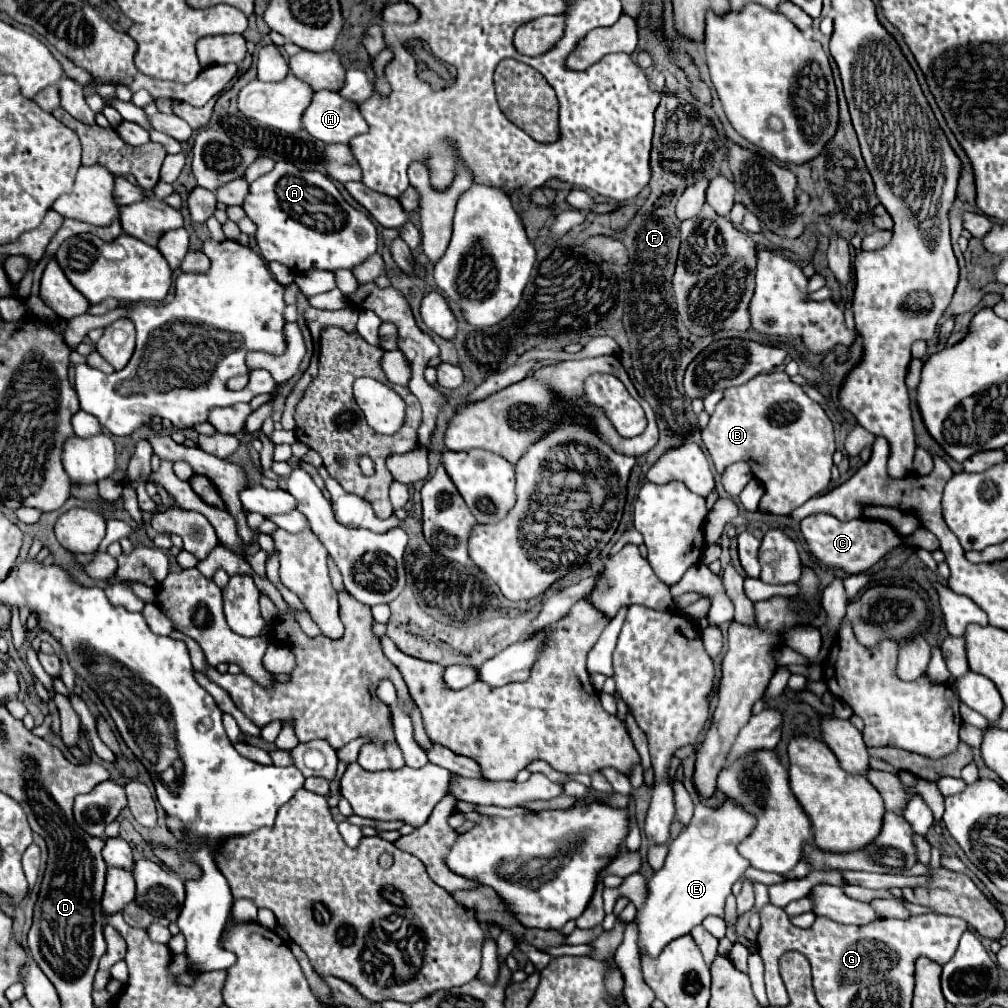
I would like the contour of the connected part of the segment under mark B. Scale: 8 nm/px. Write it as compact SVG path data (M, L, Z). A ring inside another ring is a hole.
M782 371L762 373L740 387L728 387L724 391L724 399L716 405L708 427L702 429L702 441L718 473L736 461L754 461L754 477L762 481L764 487L760 509L766 509L774 515L790 515L810 497L824 491L830 483L830 471L834 465L832 455L836 451L832 421L822 405L812 401L804 389Z

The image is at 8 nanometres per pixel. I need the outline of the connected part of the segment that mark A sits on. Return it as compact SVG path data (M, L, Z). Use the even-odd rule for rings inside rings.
M276 163L276 167L250 183L250 193L244 201L246 215L256 223L258 233L256 241L260 247L260 253L266 261L278 261L286 265L292 273L300 275L310 269L326 269L326 271L338 271L348 269L354 271L360 263L364 263L370 255L378 251L378 233L376 225L370 221L370 217L352 205L344 201L332 179L318 171L300 171L292 163ZM296 215L308 215L308 227L296 219Z

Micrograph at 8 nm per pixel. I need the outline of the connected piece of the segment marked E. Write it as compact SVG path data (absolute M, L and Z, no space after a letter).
M728 797L716 809L706 807L704 803L696 803L694 817L688 823L688 827L680 833L680 837L672 841L664 867L660 871L656 871L654 877L648 881L648 899L636 915L638 929L640 929L640 937L638 937L640 951L646 951L650 957L656 957L664 949L664 945L668 945L672 939L676 939L680 935L690 933L692 927L696 927L704 921L704 917L708 917L708 915L722 917L724 901L732 893L732 885L736 881L740 881L742 875L746 873L746 869L750 867L748 859L744 859L738 853L738 843L744 841L754 831L754 827L756 827L756 817L750 811L746 811L746 807L742 803L736 803L736 799Z

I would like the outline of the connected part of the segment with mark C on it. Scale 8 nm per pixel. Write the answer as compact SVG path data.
M818 513L818 515L810 515L810 517L802 519L800 529L802 529L802 535L804 535L812 555L818 561L822 561L830 567L840 567L846 573L860 573L864 569L870 569L892 547L902 543L898 531L894 531L888 523L878 521L878 519L864 519L864 517L842 523L832 515Z

